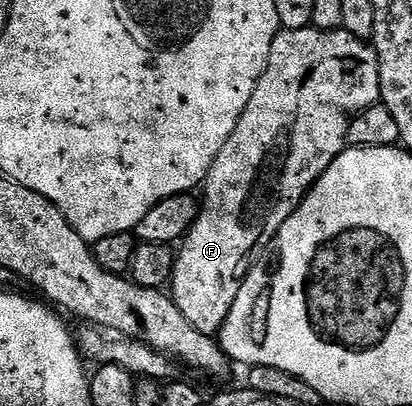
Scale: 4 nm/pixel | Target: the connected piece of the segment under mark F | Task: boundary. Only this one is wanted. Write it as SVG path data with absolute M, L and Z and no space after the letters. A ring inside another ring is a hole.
M314 26L301 30L281 30L276 34L273 46L269 50L267 68L261 74L261 78L257 82L257 90L253 90L253 98L249 98L249 106L245 106L233 134L229 134L229 142L225 142L225 146L221 146L221 154L217 154L217 158L209 170L205 187L202 189L202 192L204 192L203 196L201 195L199 217L191 231L183 237L181 241L183 249L180 247L175 257L175 273L171 275L169 295L174 300L177 310L181 310L181 314L185 314L187 321L191 325L197 326L197 330L201 330L206 336L214 337L218 337L219 333L223 331L225 322L229 318L229 310L233 310L233 302L237 302L237 294L241 290L243 279L247 277L248 272L253 267L253 261L256 259L254 256L263 247L264 251L272 243L273 237L279 233L281 226L285 226L287 219L295 213L297 206L303 201L303 197L311 191L315 181L348 147L347 135L349 134L351 120L358 112L363 112L366 108L372 108L375 104L380 103L380 90L379 56L368 41L342 30L326 32Z

